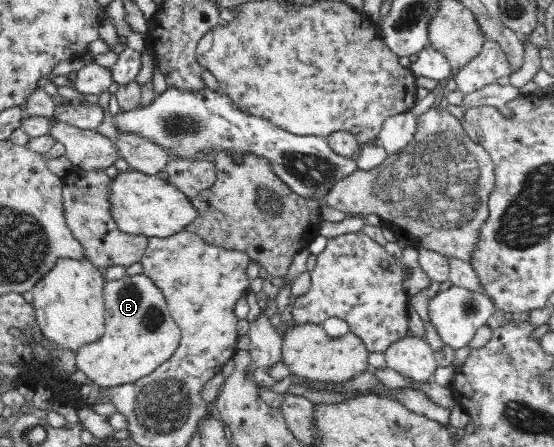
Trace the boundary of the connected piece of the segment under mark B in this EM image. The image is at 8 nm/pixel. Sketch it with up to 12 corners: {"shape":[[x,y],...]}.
{"shape":[[142,273],[104,283],[105,333],[76,355],[100,388],[173,357],[181,328]]}

